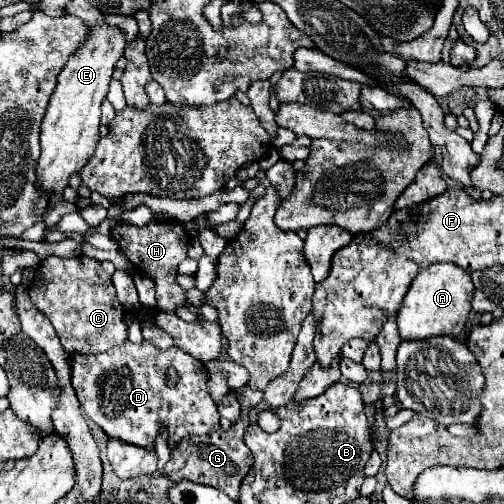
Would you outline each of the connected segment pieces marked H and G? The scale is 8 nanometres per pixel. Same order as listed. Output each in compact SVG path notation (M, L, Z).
M154 221L144 227L120 225L116 227L114 235L120 243L120 251L128 257L128 261L156 283L156 309L158 311L176 313L180 305L188 307L186 289L182 289L176 283L176 275L178 275L178 265L188 257L190 235L178 221Z
M242 387L236 391L236 395L242 405L240 419L236 423L232 423L232 427L228 431L220 429L210 435L200 435L200 437L180 441L172 449L170 461L166 463L166 469L164 469L166 477L170 477L176 483L192 481L192 483L200 483L200 485L210 485L210 487L224 491L230 499L238 501L242 479L244 479L244 475L248 475L248 471L252 467L252 453L248 451L248 447L244 443L244 433L248 429L248 411L262 401L262 391L252 389L252 387Z

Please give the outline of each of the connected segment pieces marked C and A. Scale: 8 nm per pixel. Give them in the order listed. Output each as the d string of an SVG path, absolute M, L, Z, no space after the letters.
M48 257L40 263L38 275L30 283L30 301L52 323L66 353L102 353L126 339L124 309L116 299L112 279L104 273L102 265L90 257Z
M436 263L420 271L412 281L410 291L406 293L402 307L396 315L400 339L430 339L440 335L458 337L466 327L466 319L470 313L470 299L474 295L474 285L470 281L470 273L452 265L452 263Z

